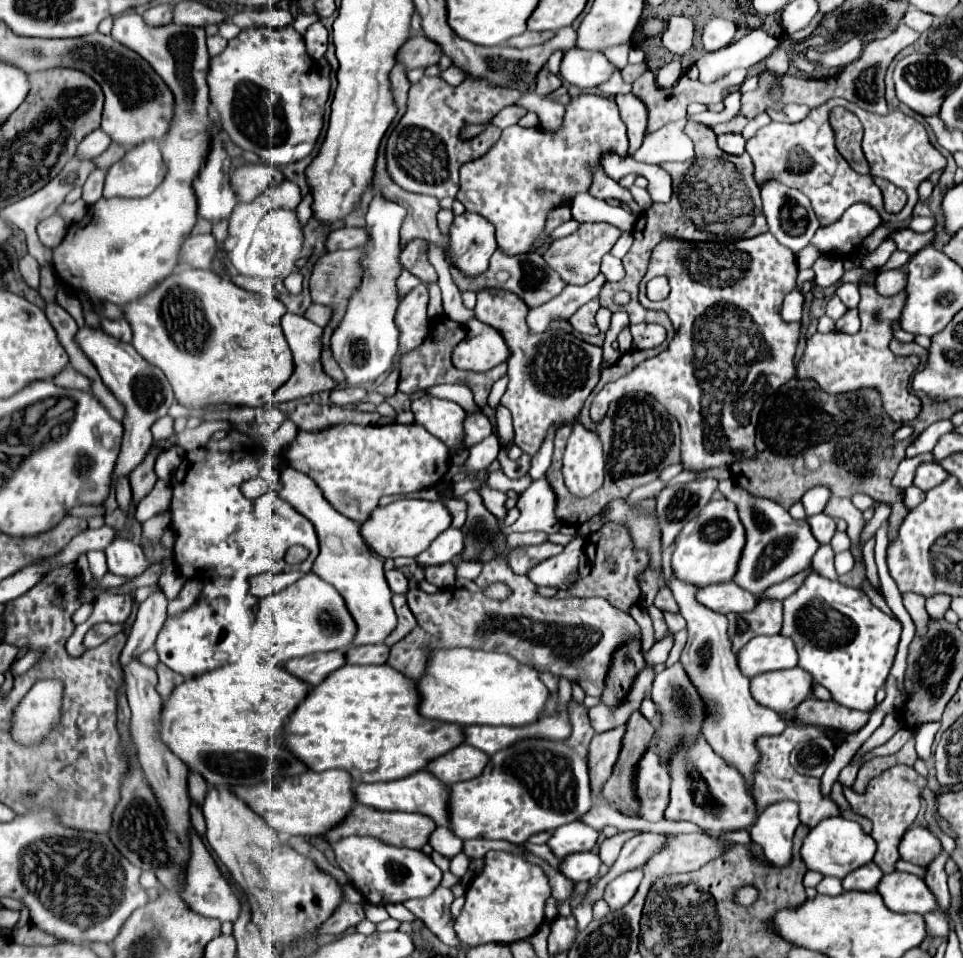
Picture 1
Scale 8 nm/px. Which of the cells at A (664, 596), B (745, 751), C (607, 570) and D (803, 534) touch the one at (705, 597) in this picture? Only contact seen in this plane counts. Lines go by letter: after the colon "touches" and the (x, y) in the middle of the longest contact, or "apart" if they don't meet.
A: apart
B: touches (706, 607)
C: apart
D: touches (744, 589)

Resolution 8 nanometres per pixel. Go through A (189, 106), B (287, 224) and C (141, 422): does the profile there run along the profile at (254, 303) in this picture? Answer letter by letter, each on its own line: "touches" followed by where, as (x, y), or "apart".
A: touches (151, 290)
B: touches (268, 298)
C: touches (160, 370)

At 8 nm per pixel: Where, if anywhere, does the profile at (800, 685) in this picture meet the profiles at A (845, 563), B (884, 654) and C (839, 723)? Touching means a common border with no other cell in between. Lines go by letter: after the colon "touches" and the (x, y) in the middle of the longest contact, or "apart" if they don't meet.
A: apart
B: touches (807, 673)
C: touches (800, 702)

